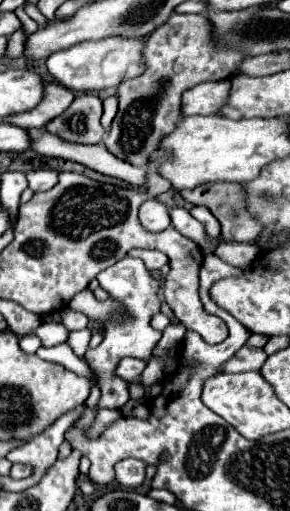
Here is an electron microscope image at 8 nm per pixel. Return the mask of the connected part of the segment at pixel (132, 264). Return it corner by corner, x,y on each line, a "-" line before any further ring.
130,256
122,258
114,266
100,272
96,276
96,280
108,292
110,300
124,306
126,316
120,322
112,322
112,320
102,322
102,336
104,338
96,348
88,350
84,354
84,358
86,358
88,364
92,364
92,370
98,374
98,380
102,384
100,386
102,396
100,396
98,408
116,408
116,410
120,410
128,402
128,382
118,380
114,376
114,368
120,362
120,358
124,358
124,356
134,356
134,358
152,356
152,348
162,338
162,332
156,332
150,326
152,316
158,314
160,306
162,306
162,294
160,294
162,286
156,278
150,276
150,272
144,268
144,262
140,258
130,258

